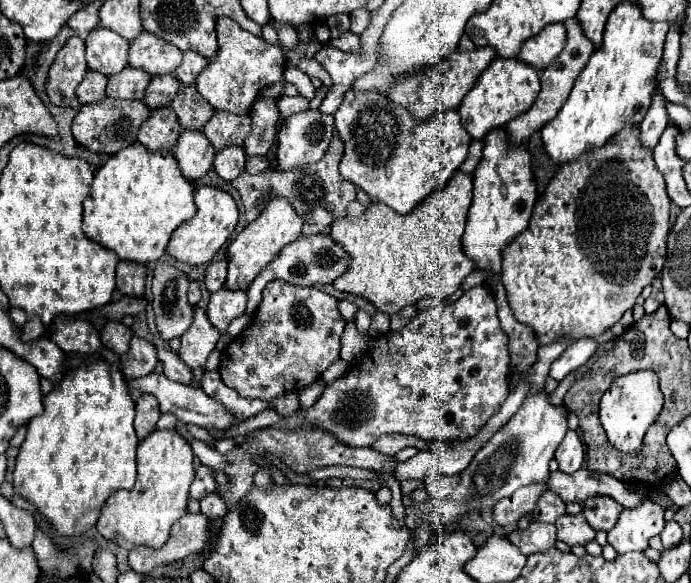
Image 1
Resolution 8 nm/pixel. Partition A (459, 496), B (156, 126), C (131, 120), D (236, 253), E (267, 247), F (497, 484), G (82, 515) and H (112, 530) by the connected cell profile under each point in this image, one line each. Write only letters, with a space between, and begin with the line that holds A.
A F
B
C
D E
G
H

